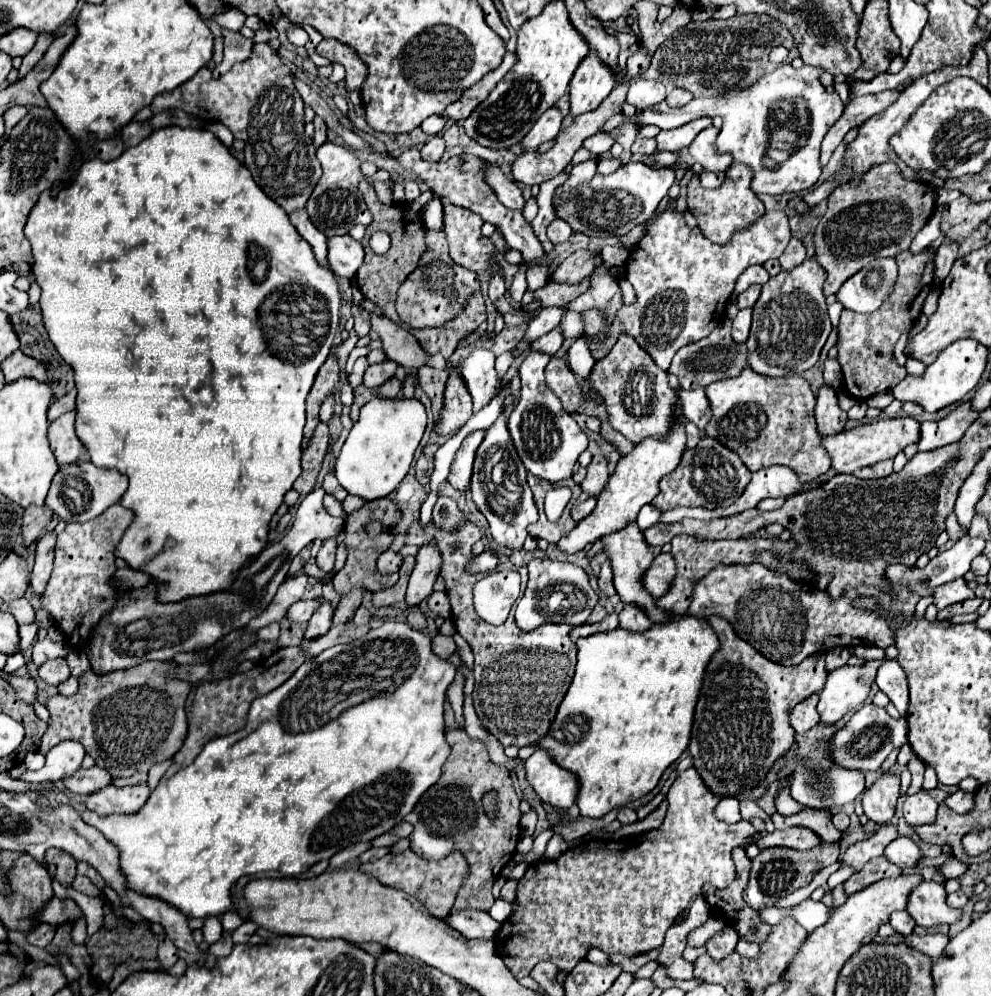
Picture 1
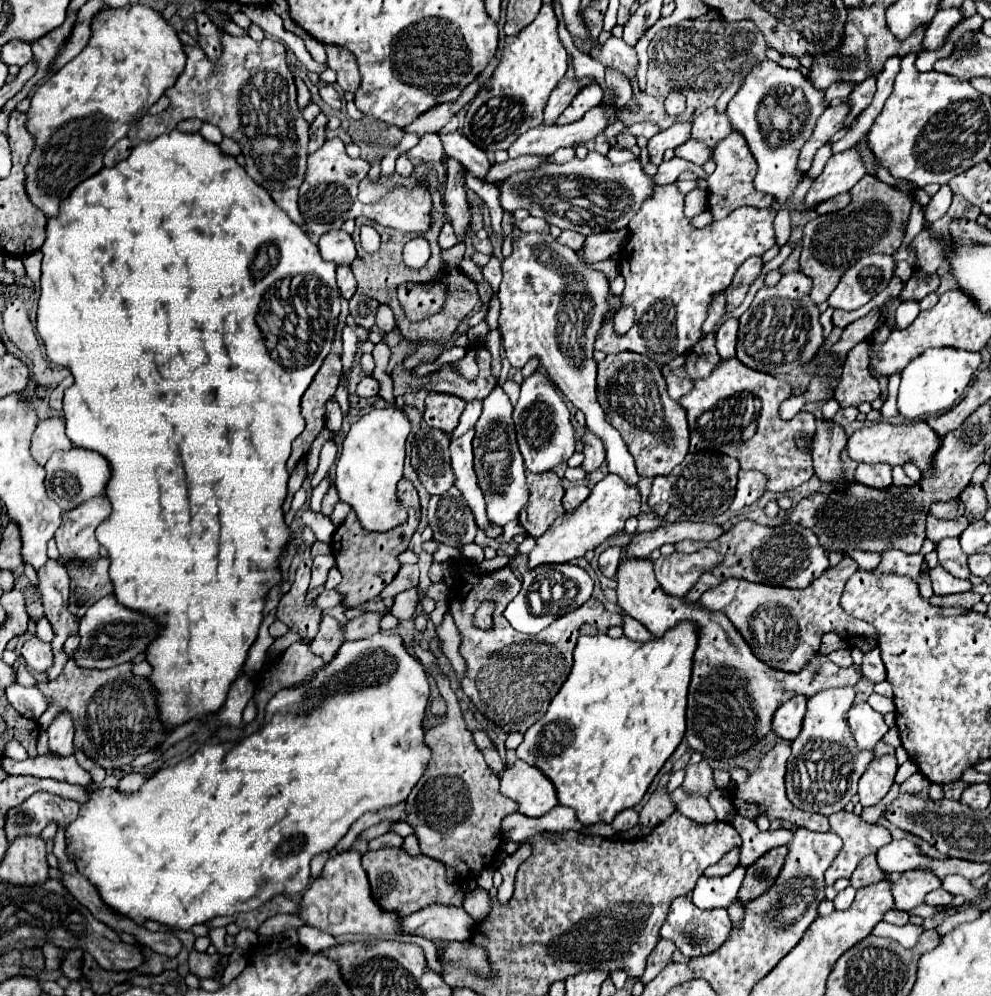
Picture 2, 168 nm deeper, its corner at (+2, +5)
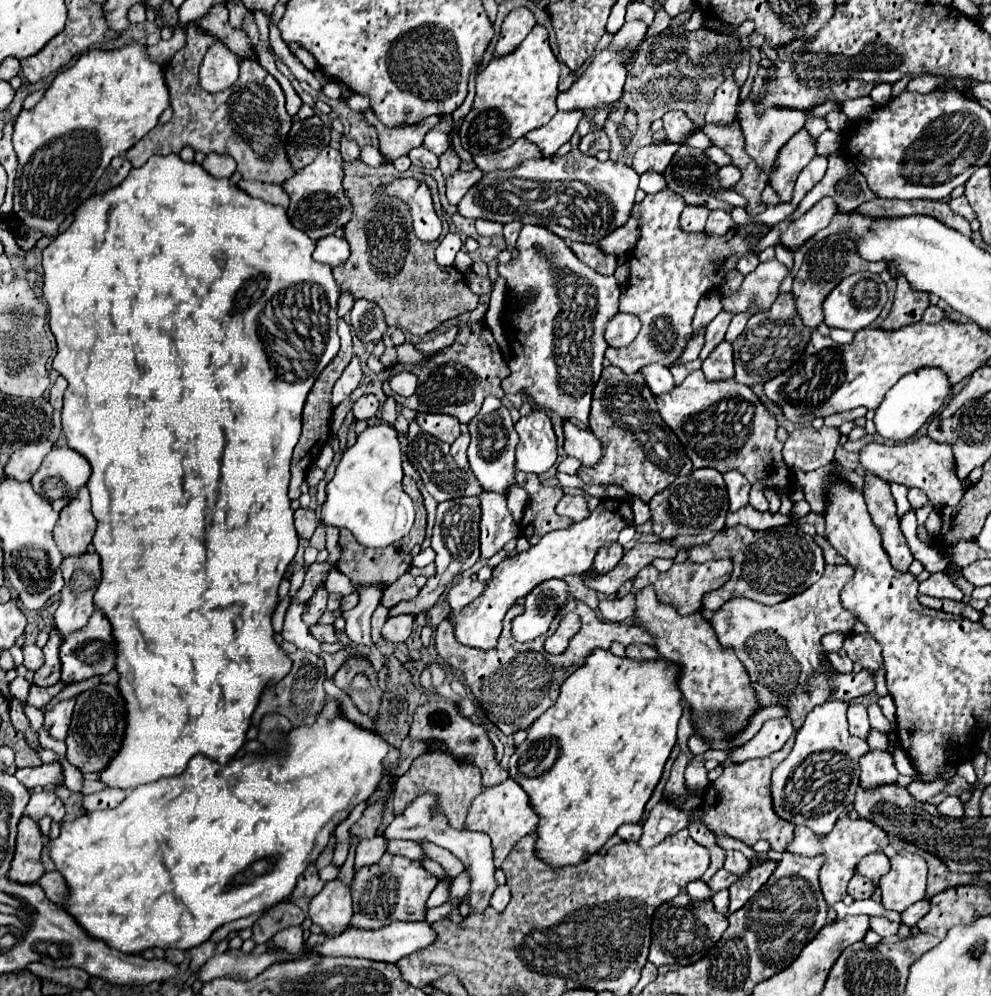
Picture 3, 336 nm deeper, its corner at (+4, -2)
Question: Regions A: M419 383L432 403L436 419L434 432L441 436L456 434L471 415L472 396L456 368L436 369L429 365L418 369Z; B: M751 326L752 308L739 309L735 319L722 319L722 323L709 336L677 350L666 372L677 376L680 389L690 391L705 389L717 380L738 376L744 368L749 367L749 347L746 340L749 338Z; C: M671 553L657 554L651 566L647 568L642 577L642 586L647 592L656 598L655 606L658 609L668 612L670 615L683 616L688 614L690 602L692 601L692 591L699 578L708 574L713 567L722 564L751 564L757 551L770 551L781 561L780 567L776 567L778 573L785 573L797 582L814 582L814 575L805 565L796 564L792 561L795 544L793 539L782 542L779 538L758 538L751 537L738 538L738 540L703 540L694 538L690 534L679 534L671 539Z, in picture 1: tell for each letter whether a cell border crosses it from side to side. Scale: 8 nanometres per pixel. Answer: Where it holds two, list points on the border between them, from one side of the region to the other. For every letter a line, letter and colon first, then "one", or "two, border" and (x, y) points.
A: two, border (450, 369), (444, 388), (443, 408), (437, 420)
B: two, border (732, 319), (731, 336), (737, 342), (745, 342)
C: two, border (670, 553), (675, 564), (674, 576), (666, 591), (656, 598)

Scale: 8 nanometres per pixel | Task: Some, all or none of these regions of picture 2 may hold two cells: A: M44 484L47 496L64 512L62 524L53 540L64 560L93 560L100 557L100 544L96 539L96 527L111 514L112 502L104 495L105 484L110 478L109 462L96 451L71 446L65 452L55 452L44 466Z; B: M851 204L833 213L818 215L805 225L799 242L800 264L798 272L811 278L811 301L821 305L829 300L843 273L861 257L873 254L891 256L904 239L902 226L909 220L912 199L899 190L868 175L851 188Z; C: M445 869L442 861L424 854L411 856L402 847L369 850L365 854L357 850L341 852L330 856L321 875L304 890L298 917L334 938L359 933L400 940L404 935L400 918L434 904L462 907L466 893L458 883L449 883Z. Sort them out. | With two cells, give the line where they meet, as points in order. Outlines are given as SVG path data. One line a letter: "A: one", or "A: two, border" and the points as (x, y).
A: two, border (103, 494), (98, 494), (84, 500), (64, 512)
B: one
C: two, border (363, 854), (361, 865), (374, 902), (384, 912), (393, 911), (400, 917)

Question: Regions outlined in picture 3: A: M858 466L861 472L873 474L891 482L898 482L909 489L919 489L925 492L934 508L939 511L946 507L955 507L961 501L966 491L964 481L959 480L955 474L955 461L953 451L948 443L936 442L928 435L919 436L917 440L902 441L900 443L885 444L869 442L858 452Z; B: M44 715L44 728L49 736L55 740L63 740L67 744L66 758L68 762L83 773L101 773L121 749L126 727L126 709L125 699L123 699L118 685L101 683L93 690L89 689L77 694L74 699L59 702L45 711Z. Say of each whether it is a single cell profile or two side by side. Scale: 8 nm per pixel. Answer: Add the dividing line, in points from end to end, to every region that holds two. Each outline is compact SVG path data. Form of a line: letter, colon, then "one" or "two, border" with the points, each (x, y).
A: one
B: two, border (74, 699), (71, 720), (64, 741)

